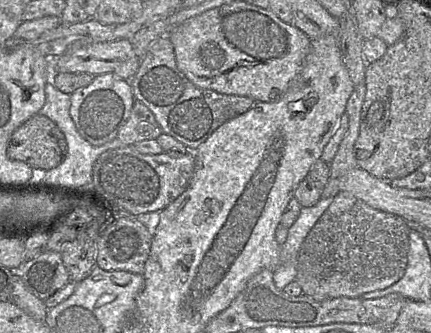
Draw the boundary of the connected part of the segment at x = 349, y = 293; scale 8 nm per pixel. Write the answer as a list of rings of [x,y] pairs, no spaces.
[[[341,190],[333,197],[327,210],[321,215],[304,239],[297,257],[297,274],[295,281],[300,285],[303,294],[312,297],[316,301],[337,297],[358,298],[367,292],[385,289],[398,282],[405,273],[408,261],[410,231],[411,229],[408,223],[402,217],[374,209],[351,193]]]

